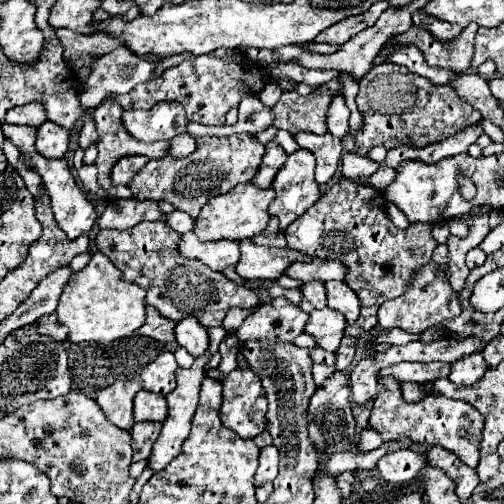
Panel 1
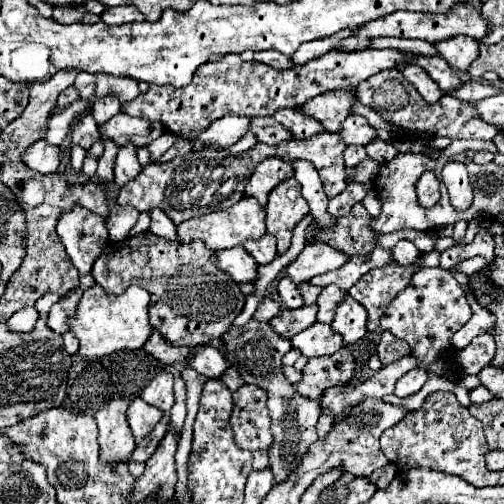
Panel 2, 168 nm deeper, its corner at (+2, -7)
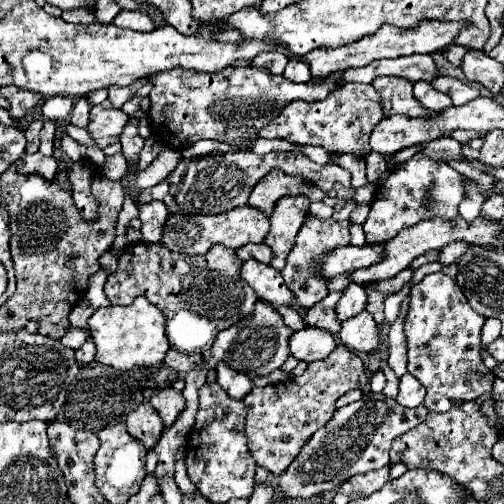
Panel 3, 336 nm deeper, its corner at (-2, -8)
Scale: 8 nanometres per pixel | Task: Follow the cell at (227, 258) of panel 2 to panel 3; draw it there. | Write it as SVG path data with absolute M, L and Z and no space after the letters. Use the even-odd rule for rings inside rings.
M257 260L243 262L241 278L255 290L259 300L275 304L275 306L293 306L293 292L285 286L281 272L271 268L269 264L261 264Z

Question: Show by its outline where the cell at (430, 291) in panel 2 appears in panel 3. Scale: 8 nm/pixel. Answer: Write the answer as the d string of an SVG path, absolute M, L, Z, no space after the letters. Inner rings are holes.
M443 272L427 274L423 278L423 282L419 282L417 286L411 288L411 302L409 302L409 312L407 312L407 320L405 320L407 356L409 356L407 370L427 388L427 396L425 396L423 404L429 410L447 412L455 404L477 400L483 394L491 394L493 382L497 376L493 376L493 370L489 370L479 356L483 324L485 324L485 316L479 316L477 312L473 312L473 308L469 306L467 298L463 296L461 288L457 286L457 282L449 276L445 276Z

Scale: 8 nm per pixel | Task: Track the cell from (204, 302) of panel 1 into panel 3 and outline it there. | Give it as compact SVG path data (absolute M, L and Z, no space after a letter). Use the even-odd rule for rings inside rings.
M131 244L125 246L119 268L107 276L105 294L111 304L129 306L137 296L159 306L167 318L167 338L177 352L205 352L213 346L215 336L237 324L253 312L257 294L241 280L241 260L221 244L201 256L181 256L169 252L161 244Z

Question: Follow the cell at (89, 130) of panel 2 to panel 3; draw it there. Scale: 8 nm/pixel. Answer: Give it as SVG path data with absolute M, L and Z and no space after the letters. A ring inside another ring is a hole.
M85 96L79 98L79 100L75 102L73 112L71 112L71 124L81 126L81 128L87 128L87 124L89 124L89 110L91 110L89 100L87 100Z

